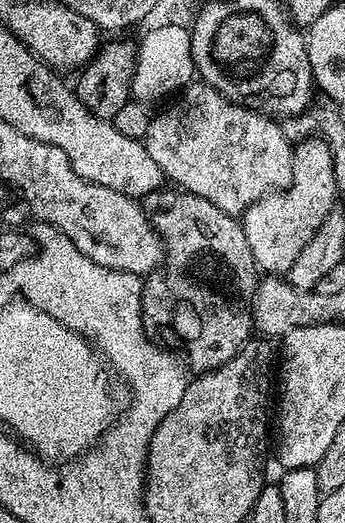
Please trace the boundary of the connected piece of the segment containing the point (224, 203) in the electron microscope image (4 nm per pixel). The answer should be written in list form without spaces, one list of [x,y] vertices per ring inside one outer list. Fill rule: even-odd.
[[[190,83],[172,102],[170,109],[154,116],[144,137],[147,155],[159,163],[162,174],[184,192],[194,193],[219,207],[225,213],[244,214],[260,197],[286,189],[293,182],[293,150],[278,122],[264,113],[256,113],[227,100],[219,91],[204,83]]]

